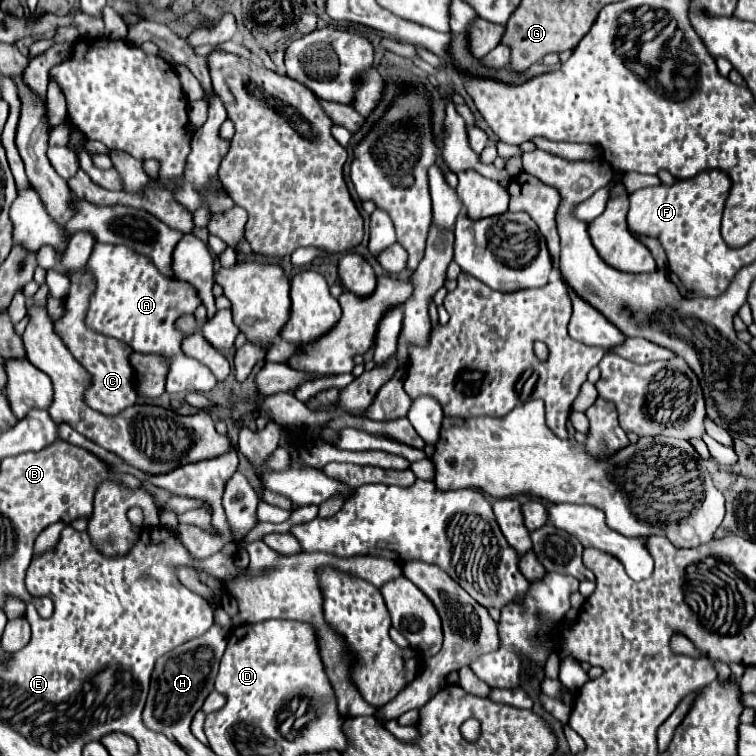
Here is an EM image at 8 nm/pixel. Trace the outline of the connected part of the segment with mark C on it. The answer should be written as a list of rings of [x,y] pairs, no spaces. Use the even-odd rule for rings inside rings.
[[[83,266],[81,270],[69,272],[69,292],[65,298],[65,314],[55,322],[55,332],[63,340],[63,344],[69,348],[69,352],[75,356],[75,360],[89,372],[91,384],[85,390],[85,404],[105,416],[117,416],[117,412],[125,410],[127,406],[133,406],[137,402],[137,390],[135,390],[135,372],[131,366],[131,354],[133,348],[125,346],[125,342],[117,342],[115,338],[107,338],[99,334],[97,330],[85,326],[85,310],[89,306],[89,298],[93,296],[93,274],[89,274],[89,268]]]

